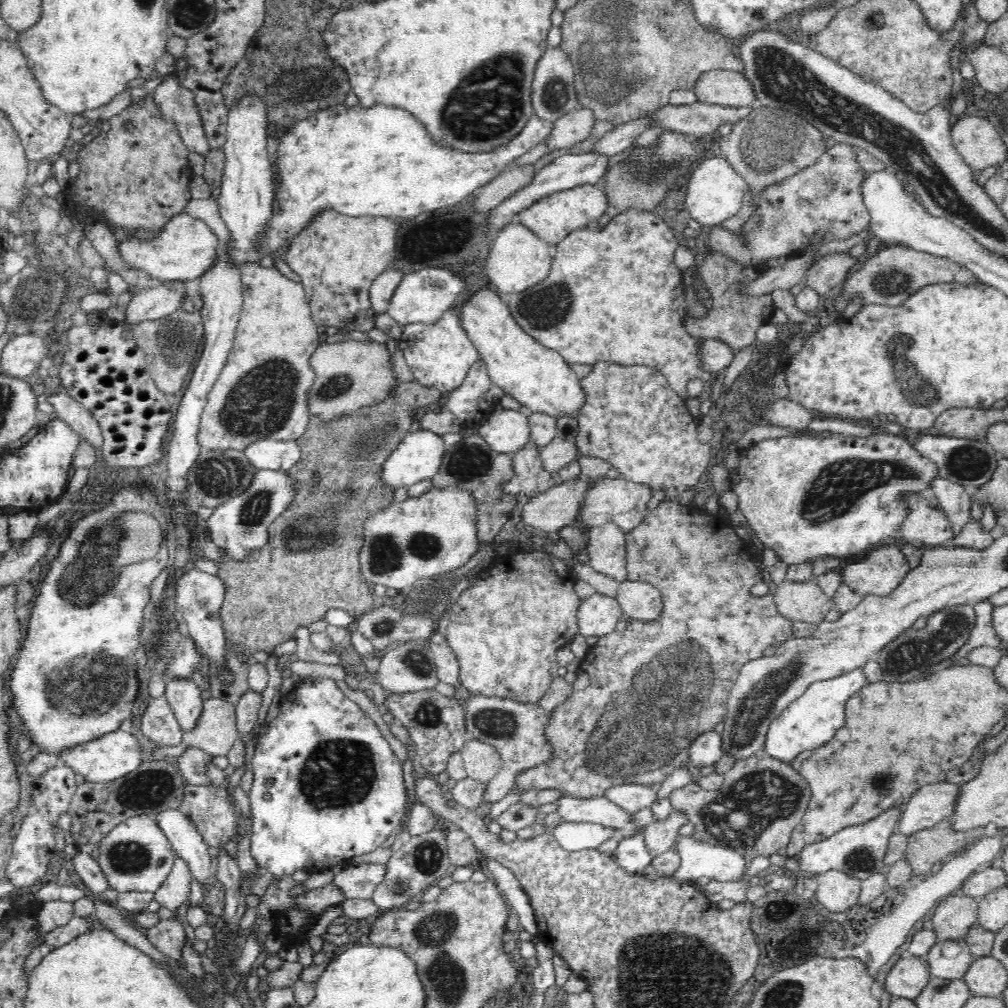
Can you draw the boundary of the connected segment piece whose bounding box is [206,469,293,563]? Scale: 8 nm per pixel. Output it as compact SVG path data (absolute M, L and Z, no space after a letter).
M259 469L246 492L222 502L214 509L206 520L206 529L220 552L232 561L246 563L254 550L267 543L270 523L286 510L292 499L293 488L285 471Z

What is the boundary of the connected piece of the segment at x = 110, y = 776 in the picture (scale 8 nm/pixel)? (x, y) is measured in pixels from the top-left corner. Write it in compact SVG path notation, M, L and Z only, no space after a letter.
M114 729L113 731L98 735L86 742L70 745L59 752L60 763L70 767L75 774L82 774L88 782L114 780L121 777L144 762L141 747L134 735L130 732Z

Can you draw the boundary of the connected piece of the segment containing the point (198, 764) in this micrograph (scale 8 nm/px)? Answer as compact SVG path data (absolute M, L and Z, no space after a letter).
M186 746L184 752L173 759L176 770L182 777L182 780L189 783L210 784L206 778L204 765L212 761L212 756L202 752L198 747Z

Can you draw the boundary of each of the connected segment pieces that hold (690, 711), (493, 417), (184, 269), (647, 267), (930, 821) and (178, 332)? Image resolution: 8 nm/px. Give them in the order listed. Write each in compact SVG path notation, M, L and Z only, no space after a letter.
M664 500L656 508L648 511L634 528L625 533L626 571L628 571L626 581L646 583L654 586L654 589L660 592L663 601L661 618L646 625L631 621L630 627L625 632L608 634L606 637L598 638L598 642L594 646L589 646L588 652L585 657L581 658L580 666L576 670L577 679L574 682L572 695L566 702L552 710L550 722L548 722L548 728L546 728L546 735L550 737L550 743L554 747L554 760L521 771L516 776L514 783L521 792L531 789L553 788L574 798L596 798L604 796L606 790L618 783L642 783L642 785L650 785L655 788L676 768L686 767L690 764L688 746L693 738L702 731L714 729L716 724L724 719L727 711L725 709L727 698L730 698L731 688L734 687L737 672L742 663L748 659L764 655L763 652L768 646L784 642L786 639L793 637L794 622L785 618L777 609L774 596L768 593L765 596L758 597L749 592L753 586L762 581L762 574L757 566L753 565L751 560L748 560L748 558L751 558L748 542L744 539L738 539L738 542L742 541L742 558L730 558L730 562L708 562L708 560L714 558L714 555L712 555L714 542L710 542L710 546L706 546L706 538L710 538L710 534L714 534L714 530L710 530L710 526L714 526L714 518L720 517L716 514L708 514L706 508L703 508L702 512L700 512L700 508L698 512L694 512L692 504L682 506L677 501Z
M498 407L482 422L478 434L492 449L514 454L531 439L527 412Z
M178 214L174 220L166 223L162 232L146 242L142 238L126 238L118 244L120 255L128 266L140 270L160 282L196 280L204 276L214 264L220 252L218 235L202 220L190 217L188 214Z
M626 208L618 214L614 214L610 218L608 224L598 224L592 226L584 226L571 230L561 241L558 241L552 246L551 265L548 274L543 278L543 281L534 283L532 286L526 287L523 291L510 293L505 296L512 316L518 321L518 324L534 337L539 343L552 350L556 350L562 359L569 365L584 364L591 365L598 360L606 360L608 362L622 364L623 366L648 366L658 369L668 379L672 389L678 391L684 397L684 400L692 397L687 393L686 383L690 379L698 378L704 383L713 383L716 375L706 369L698 358L699 340L692 337L683 325L683 318L686 315L686 302L684 301L684 280L682 272L675 263L675 252L679 247L679 240L674 234L673 229L660 216L656 216L653 212L641 210L641 208Z
M944 780L925 784L915 790L901 805L902 814L897 830L910 836L952 817L960 796L960 786Z
M176 310L165 317L165 321L142 320L132 328L130 335L133 341L146 354L148 373L152 376L156 387L166 395L177 397L194 366L195 357L199 354L199 343L204 335L203 318L193 312Z

